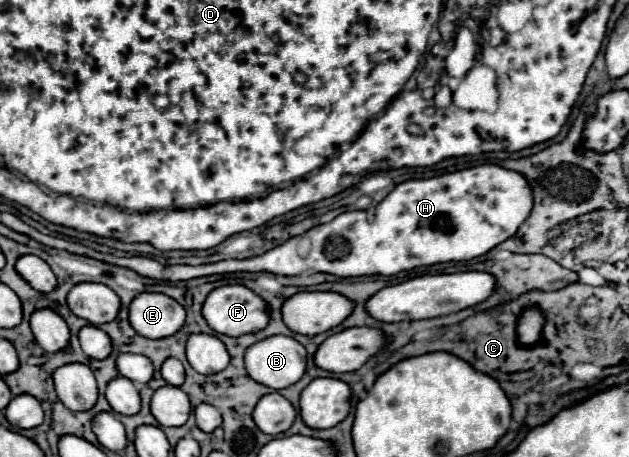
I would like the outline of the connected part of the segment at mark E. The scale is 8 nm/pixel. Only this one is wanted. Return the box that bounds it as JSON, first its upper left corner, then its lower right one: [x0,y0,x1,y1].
[130,293,186,339]

